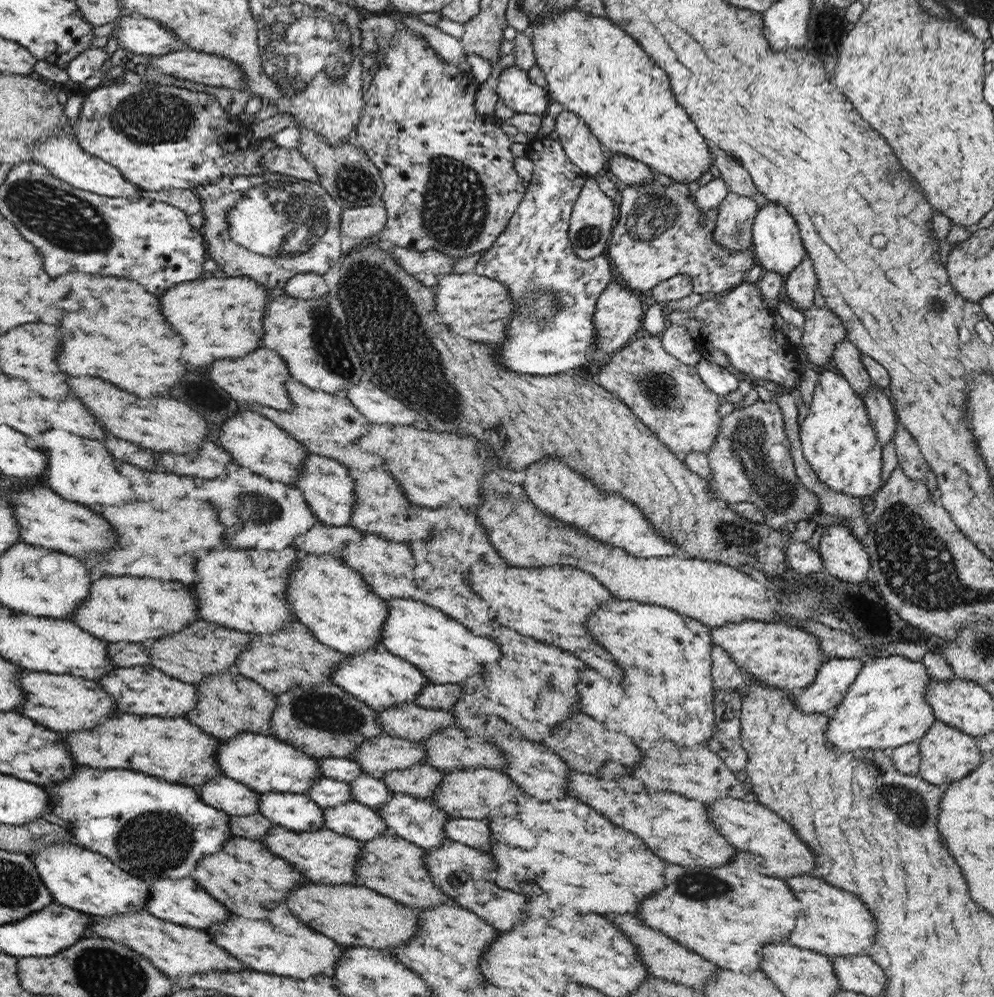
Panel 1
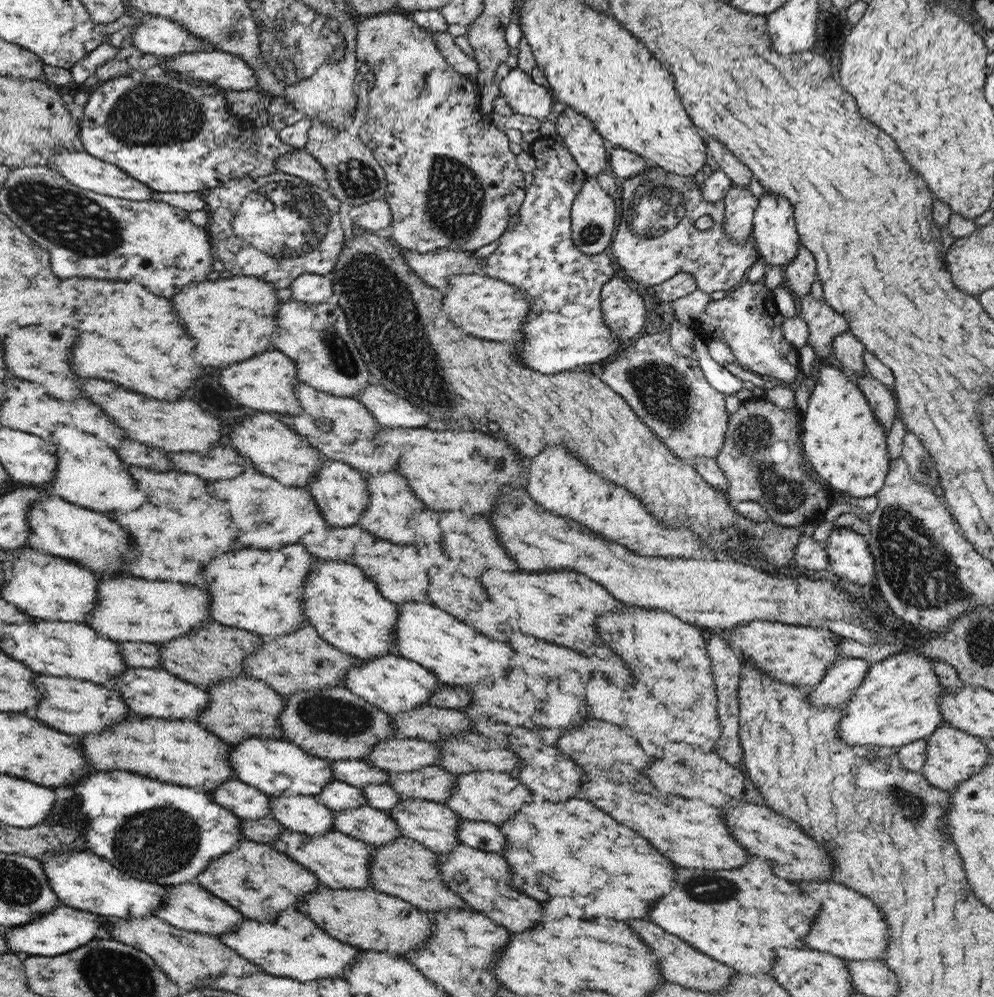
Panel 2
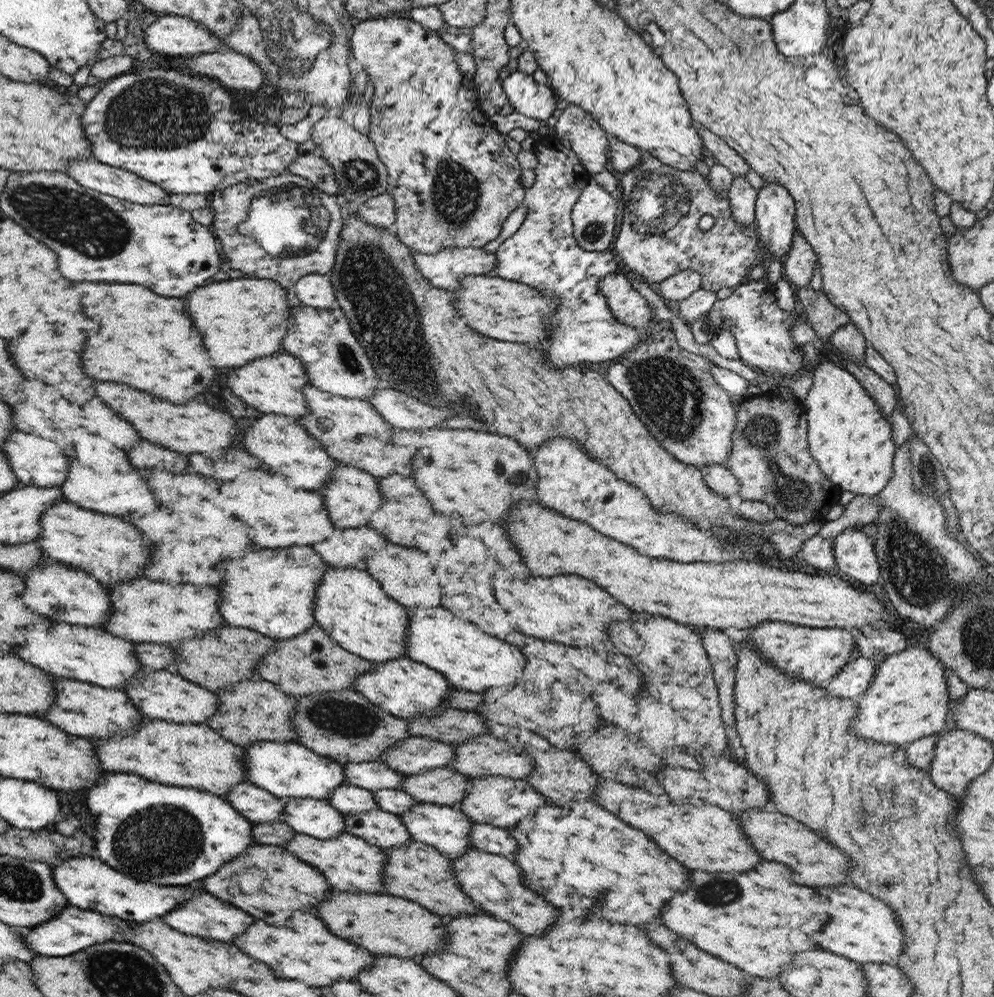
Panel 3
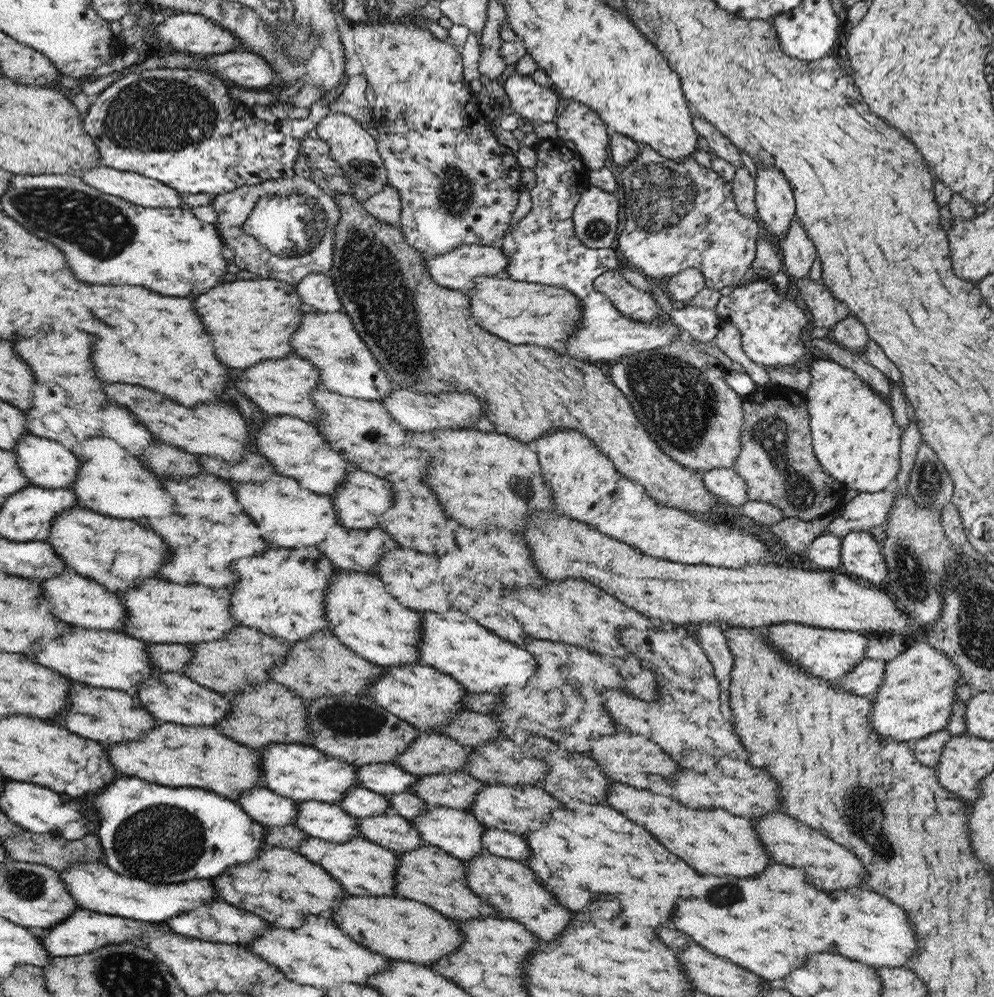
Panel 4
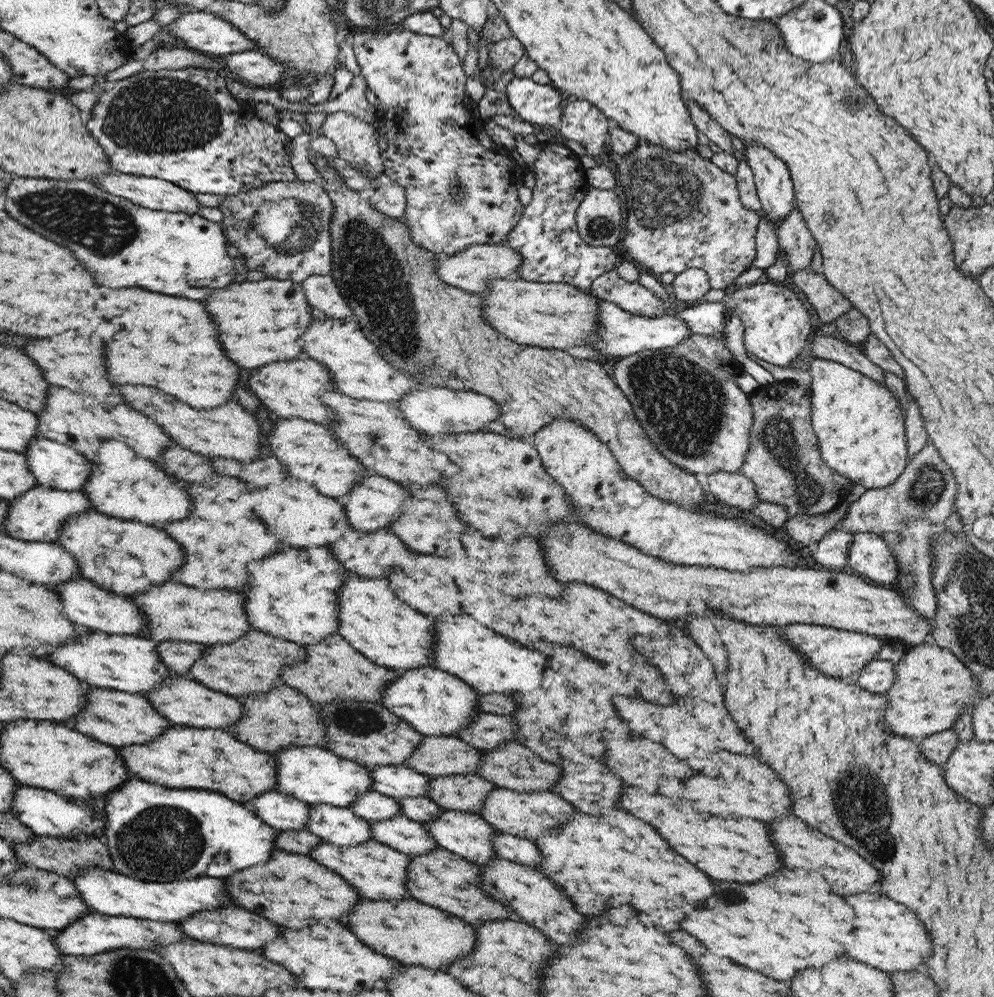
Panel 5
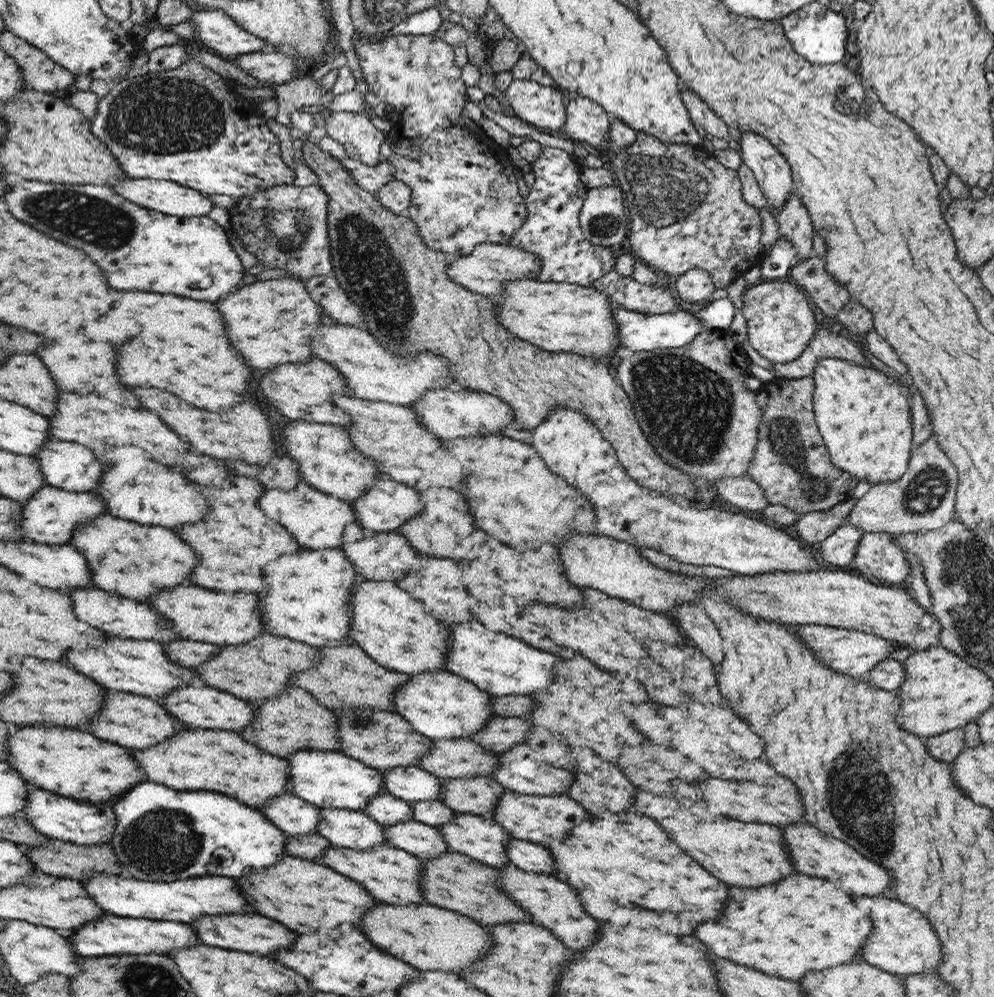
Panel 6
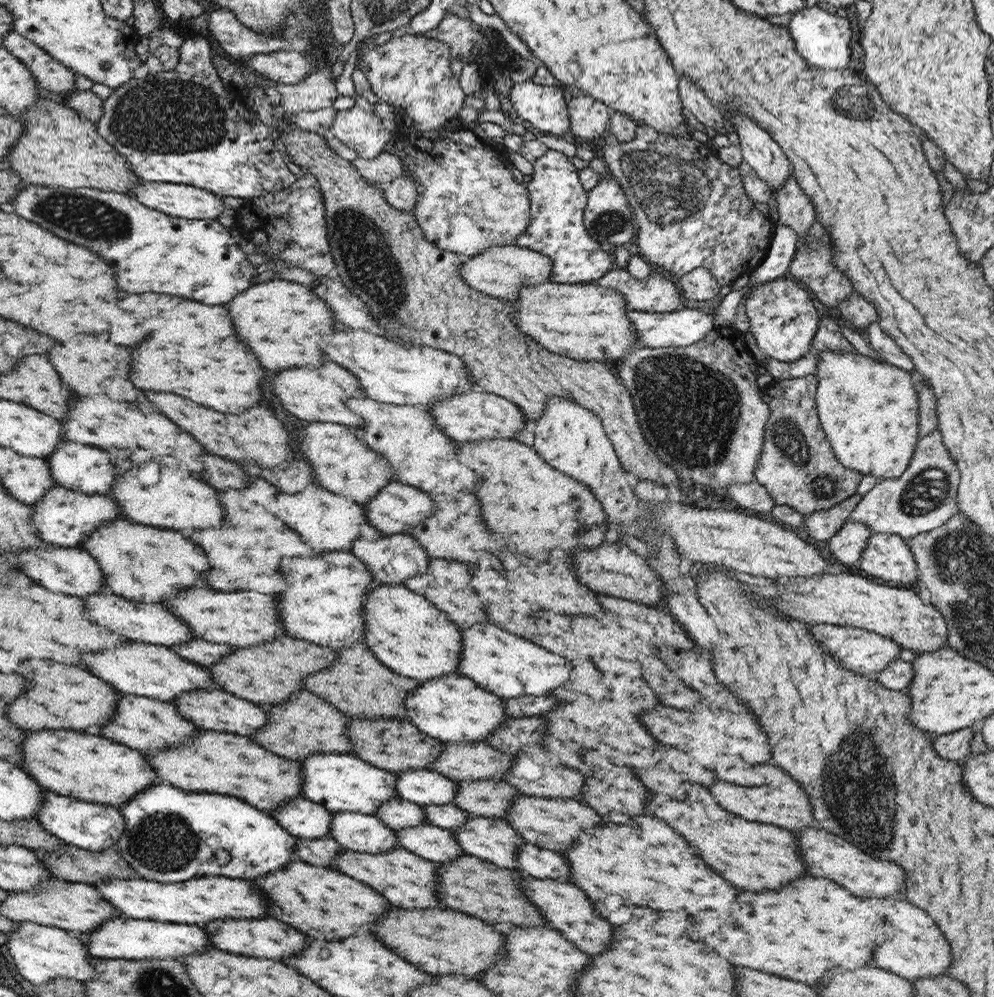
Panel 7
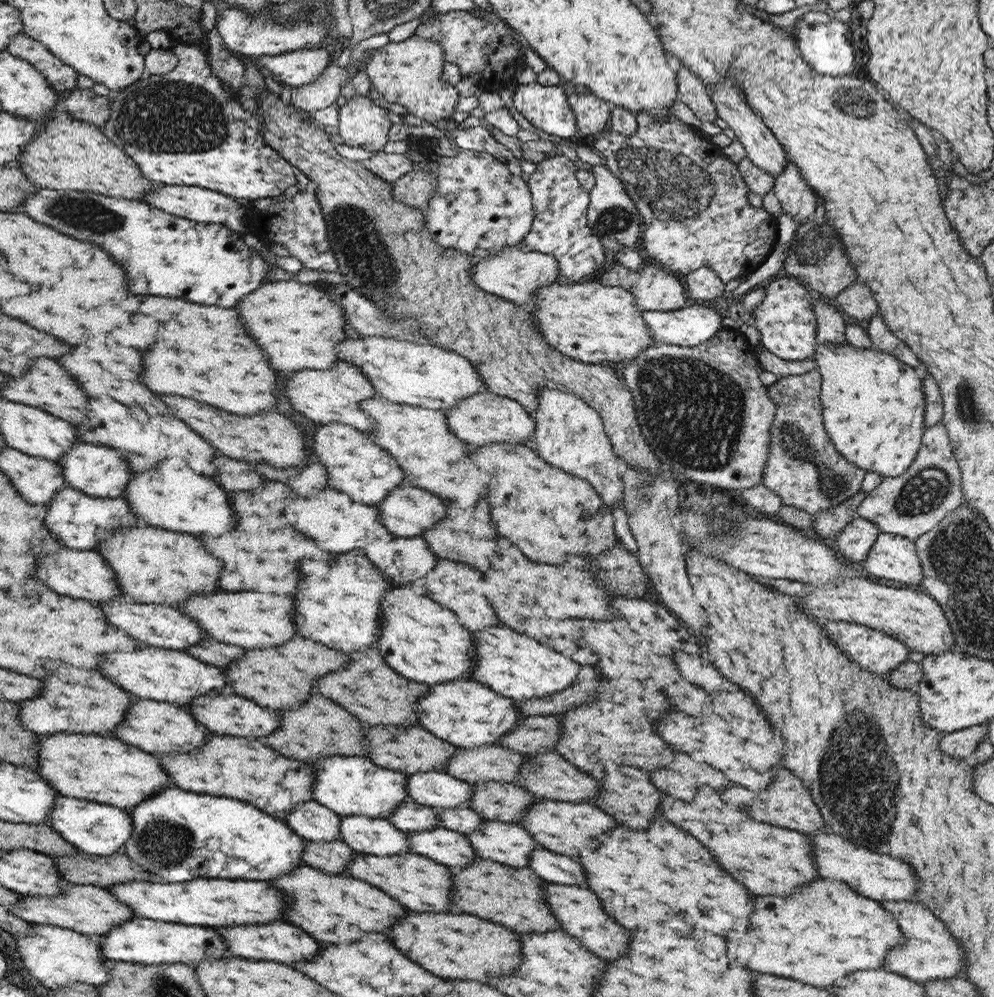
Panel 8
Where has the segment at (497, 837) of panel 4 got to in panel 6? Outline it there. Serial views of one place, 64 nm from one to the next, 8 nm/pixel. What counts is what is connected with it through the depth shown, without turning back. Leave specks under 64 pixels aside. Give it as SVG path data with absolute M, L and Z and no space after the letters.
M512 838L506 845L506 854L510 856L510 863L519 869L547 875L554 871L550 852L538 843Z

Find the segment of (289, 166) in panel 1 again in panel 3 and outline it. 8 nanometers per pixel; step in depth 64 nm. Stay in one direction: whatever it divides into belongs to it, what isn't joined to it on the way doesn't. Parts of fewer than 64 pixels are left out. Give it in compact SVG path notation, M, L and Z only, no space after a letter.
M319 154L298 155L294 164L290 165L290 174L301 176L309 180L316 188L336 195L338 192L338 182L334 176L332 166Z

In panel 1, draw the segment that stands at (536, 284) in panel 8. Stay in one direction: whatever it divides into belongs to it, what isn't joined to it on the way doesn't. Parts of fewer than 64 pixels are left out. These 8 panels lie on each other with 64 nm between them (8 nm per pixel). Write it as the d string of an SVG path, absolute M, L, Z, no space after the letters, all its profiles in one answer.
M392 244L385 245L385 249L398 262L398 266L430 288L437 287L438 274L454 273L454 265L458 262L458 258L450 258L436 250L420 252Z

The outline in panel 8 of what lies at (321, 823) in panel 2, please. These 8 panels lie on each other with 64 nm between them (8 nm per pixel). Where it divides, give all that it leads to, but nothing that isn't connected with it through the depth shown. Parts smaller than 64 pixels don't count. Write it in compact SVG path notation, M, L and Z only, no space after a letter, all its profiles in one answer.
M346 815L340 819L340 834L356 853L390 856L410 853L406 833L383 818Z

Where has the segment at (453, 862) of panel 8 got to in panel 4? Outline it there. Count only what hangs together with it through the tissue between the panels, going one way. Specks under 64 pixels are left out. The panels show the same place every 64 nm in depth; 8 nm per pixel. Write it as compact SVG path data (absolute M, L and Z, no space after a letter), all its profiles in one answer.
M384 813L357 819L362 837L398 854L425 844L416 828L413 828L412 822L398 814Z

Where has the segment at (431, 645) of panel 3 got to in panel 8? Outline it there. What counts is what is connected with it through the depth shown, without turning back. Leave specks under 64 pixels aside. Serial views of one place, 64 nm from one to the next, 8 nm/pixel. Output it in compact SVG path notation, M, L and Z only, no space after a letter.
M490 626L474 632L474 680L514 701L545 697L570 687L577 680L580 664L540 642L510 628Z

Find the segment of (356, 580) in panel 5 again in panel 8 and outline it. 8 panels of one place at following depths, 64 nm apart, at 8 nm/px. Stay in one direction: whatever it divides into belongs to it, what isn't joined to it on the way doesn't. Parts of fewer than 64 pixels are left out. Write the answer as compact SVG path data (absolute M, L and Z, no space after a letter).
M407 585L394 586L390 591L386 591L386 595L380 601L380 606L382 606L382 613L379 617L380 637L378 637L378 641L374 641L374 647L378 649L390 668L393 668L404 678L430 686L454 679L474 678L472 667L476 666L474 666L472 654L476 657L476 650L472 646L470 632L458 624L452 610L442 608L432 599L416 594Z

